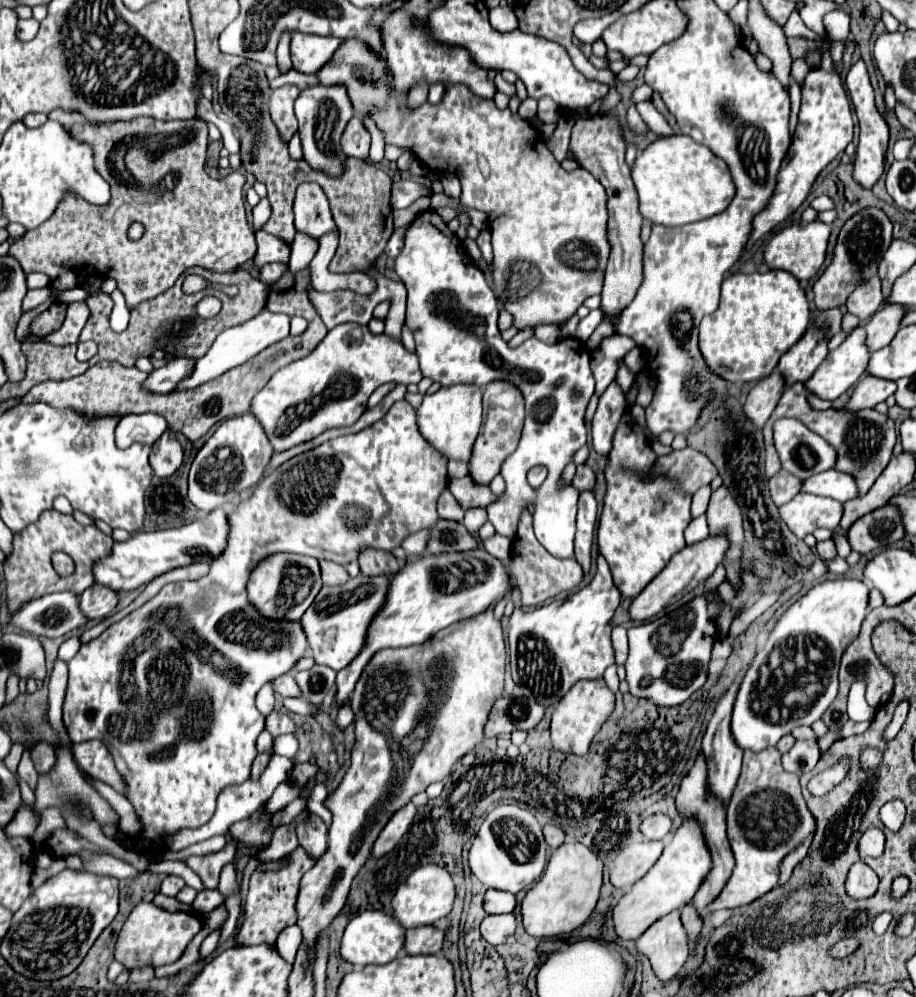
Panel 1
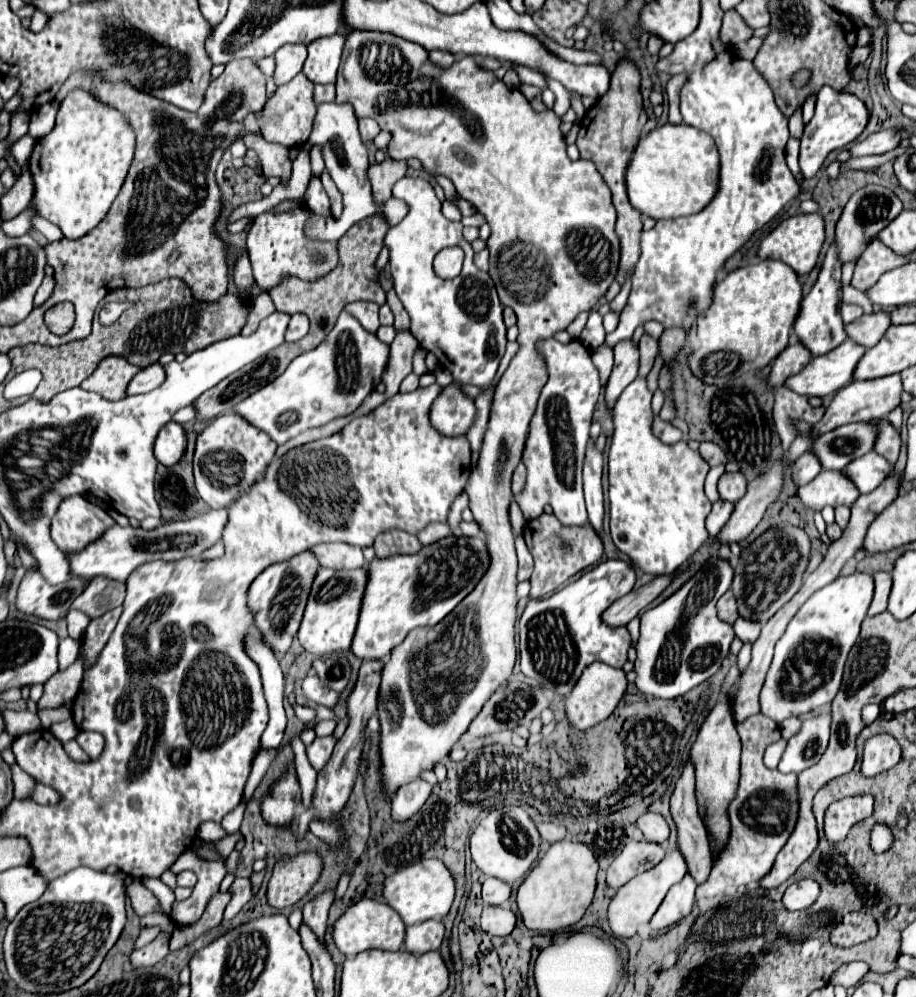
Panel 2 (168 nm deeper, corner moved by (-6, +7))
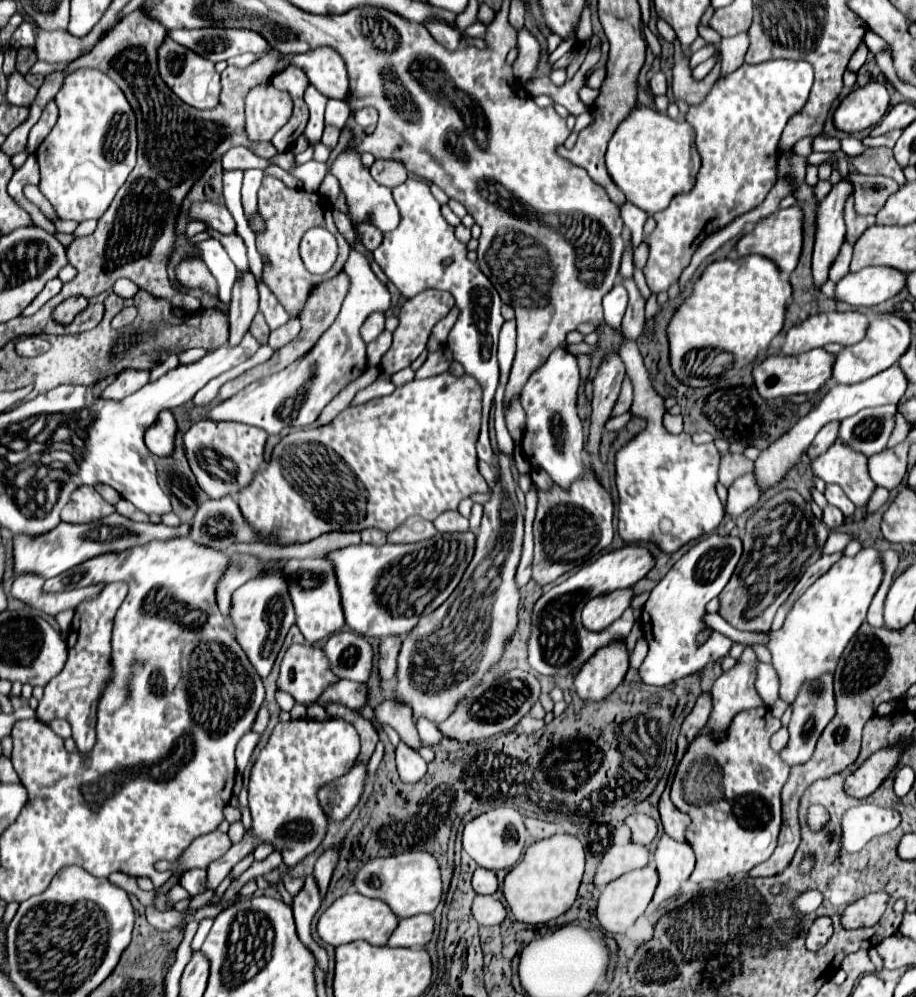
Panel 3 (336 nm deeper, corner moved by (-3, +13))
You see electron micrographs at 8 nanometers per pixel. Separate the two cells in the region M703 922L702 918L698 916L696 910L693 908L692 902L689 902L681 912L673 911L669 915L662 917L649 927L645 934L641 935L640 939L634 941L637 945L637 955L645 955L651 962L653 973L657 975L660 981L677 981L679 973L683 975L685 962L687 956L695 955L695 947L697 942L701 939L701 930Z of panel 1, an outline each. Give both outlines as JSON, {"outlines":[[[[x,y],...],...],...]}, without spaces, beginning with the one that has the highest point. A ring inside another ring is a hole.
{"outlines":[[[[689,902],[681,910],[680,919],[687,935],[688,954],[694,956],[696,953],[695,947],[697,947],[697,942],[700,941],[702,935],[702,918],[698,916],[696,910],[693,908],[692,902]]],[[[679,911],[670,912],[653,923],[634,945],[637,945],[637,955],[649,958],[653,973],[660,981],[677,981],[677,975],[683,975],[689,954]]]]}

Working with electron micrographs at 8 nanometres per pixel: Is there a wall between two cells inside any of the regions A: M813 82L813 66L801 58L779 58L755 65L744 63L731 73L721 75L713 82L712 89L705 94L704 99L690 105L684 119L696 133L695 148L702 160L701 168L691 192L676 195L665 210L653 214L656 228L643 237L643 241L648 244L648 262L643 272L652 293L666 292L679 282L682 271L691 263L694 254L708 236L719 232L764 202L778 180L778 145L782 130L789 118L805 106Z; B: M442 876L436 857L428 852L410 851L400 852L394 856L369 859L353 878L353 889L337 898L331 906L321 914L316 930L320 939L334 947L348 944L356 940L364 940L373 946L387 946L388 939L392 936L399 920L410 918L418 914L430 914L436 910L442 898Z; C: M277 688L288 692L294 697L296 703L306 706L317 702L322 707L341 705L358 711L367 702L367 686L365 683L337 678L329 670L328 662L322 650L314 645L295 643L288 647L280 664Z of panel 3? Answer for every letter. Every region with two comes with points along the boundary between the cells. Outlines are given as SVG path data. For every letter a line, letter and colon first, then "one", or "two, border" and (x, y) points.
A: one
B: two, border (353, 889), (369, 897), (381, 899), (399, 919)
C: two, border (339, 679), (330, 682), (320, 692), (316, 698), (317, 701)

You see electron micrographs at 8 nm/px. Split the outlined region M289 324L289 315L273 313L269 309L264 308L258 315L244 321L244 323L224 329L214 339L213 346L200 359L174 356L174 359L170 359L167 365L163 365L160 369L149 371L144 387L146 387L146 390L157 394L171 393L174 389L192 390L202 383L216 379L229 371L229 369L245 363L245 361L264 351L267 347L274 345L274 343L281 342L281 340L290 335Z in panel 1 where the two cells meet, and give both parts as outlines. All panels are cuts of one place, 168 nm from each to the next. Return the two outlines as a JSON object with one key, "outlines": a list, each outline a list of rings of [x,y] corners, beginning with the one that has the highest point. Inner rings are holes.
{"outlines":[[[[264,308],[258,315],[244,321],[244,323],[224,329],[214,339],[213,346],[206,351],[206,354],[201,356],[200,359],[196,359],[190,376],[186,376],[185,380],[179,381],[176,390],[192,390],[202,383],[212,381],[229,371],[229,369],[245,363],[245,361],[264,351],[267,347],[274,345],[274,343],[281,342],[290,335],[289,324],[289,315],[273,313]]],[[[174,356],[174,359],[170,359],[167,365],[149,371],[144,387],[146,387],[146,390],[157,394],[171,393],[178,387],[179,381],[185,380],[186,376],[190,376],[190,372],[194,368],[194,362],[196,362],[196,359]]]]}

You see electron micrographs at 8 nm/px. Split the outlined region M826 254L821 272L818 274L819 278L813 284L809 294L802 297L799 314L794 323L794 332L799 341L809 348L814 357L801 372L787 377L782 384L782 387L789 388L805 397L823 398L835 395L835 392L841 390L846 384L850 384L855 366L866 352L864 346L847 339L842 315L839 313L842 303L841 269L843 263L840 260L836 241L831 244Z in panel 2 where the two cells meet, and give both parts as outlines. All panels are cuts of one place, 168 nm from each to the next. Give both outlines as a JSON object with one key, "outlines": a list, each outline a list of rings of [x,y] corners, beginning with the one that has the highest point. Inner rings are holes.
{"outlines":[[[[836,241],[831,244],[826,254],[821,272],[818,274],[819,278],[813,284],[809,294],[802,297],[799,314],[794,323],[794,332],[799,341],[809,348],[812,356],[828,354],[847,339],[842,315],[839,313],[842,303],[841,269],[843,263],[840,260]]],[[[845,339],[828,354],[814,356],[801,372],[787,377],[782,387],[805,397],[835,395],[852,382],[855,366],[865,352],[864,346]]]]}

